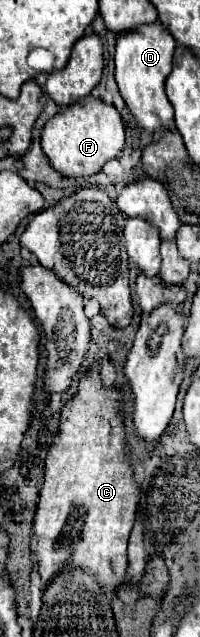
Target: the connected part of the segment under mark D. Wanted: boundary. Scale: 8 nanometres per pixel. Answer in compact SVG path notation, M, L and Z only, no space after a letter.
M160 22L138 26L134 32L118 36L114 54L116 84L130 114L146 132L166 132L166 128L170 130L170 124L174 120L174 108L168 102L165 92L166 76L172 70L174 48L174 38L170 36L170 32L166 32L166 28Z

